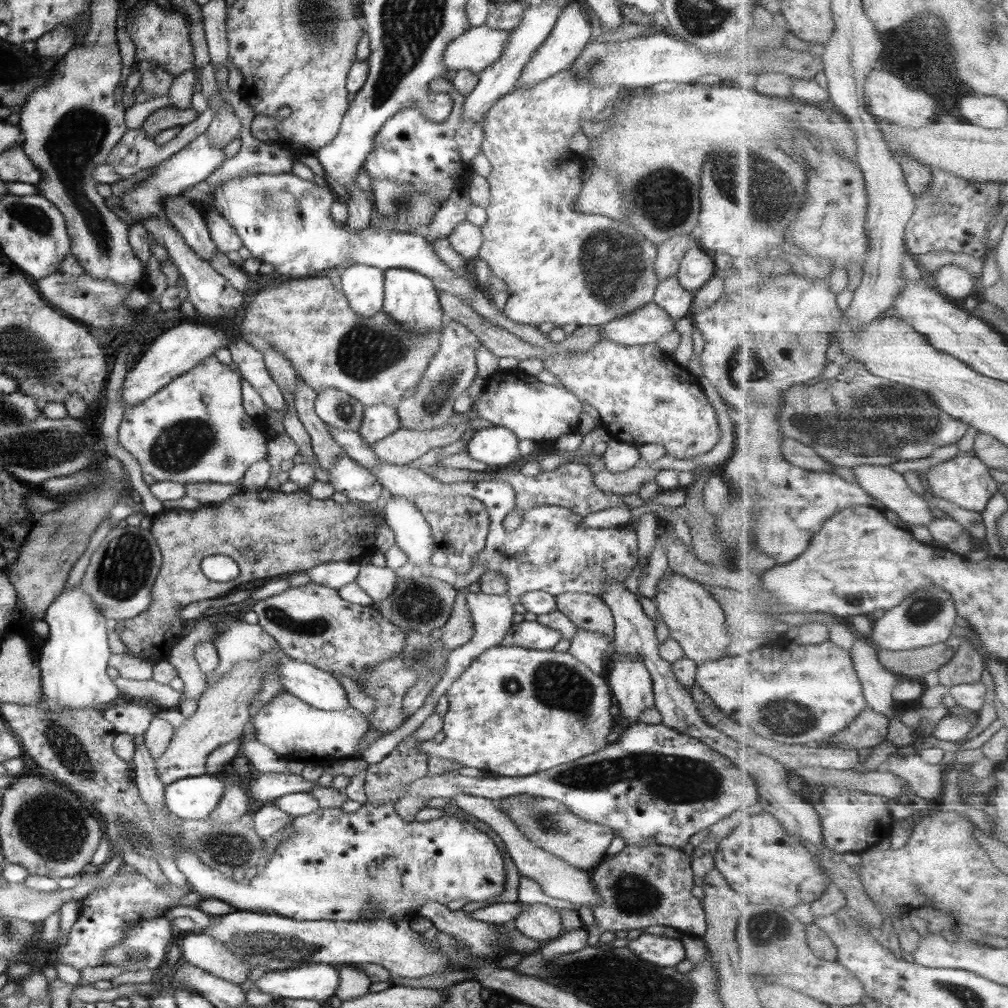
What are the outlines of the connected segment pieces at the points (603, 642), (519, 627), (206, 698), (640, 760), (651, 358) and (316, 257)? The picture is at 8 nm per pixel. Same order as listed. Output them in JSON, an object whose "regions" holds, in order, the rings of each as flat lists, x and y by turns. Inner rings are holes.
{"regions":[[[578,629,567,652,592,672,602,674,602,666,605,665,604,651,610,647,608,637,601,632]],[[524,620,520,624,513,624,508,630,500,646,520,646,528,650,553,650,562,639,560,631,553,630,539,624]],[[280,648,270,655,264,655,258,661,242,661,236,663,230,672,223,678,213,682,202,693,197,702,196,713,186,719,180,710,167,709,163,717,173,725,173,737,169,741,168,748,158,760,155,761,155,769,160,781,165,785,172,784,181,778,205,775,206,757,219,746,228,744,244,735,244,728,251,721,250,706,252,697,261,689,259,680,265,673,265,668,281,662,284,652]],[[632,723,619,738,608,743,594,754,583,756,571,763,560,764,544,772,521,777,492,777,485,774,472,777,456,774,427,775,411,782,403,796,417,794,423,797,453,798,456,793,486,797,489,799,506,798,517,795,532,795,559,800,562,804,584,820,589,820,611,828,615,836,620,836,625,844,646,846,647,844,663,844,680,849,688,844,688,839,696,832,704,830,719,820,726,818,736,810,760,809,759,788,750,770,736,768,725,756,718,754,698,739,681,734,664,724]],[[474,285,471,300,464,300,485,319,505,328,518,338,531,344,534,348,545,354,543,360,544,370,554,374,558,378,561,387,572,392,581,403,589,404,598,410,601,426,605,428,612,439,637,446,652,442,663,444,666,455,677,459,687,459,697,454,710,452,720,442,719,420,717,417,718,402,713,393,701,379,697,379,687,368,680,366,672,360,672,356,660,349,656,343,645,345,625,345,616,341,601,338,586,351,564,351,557,357,551,355,551,348,559,342,553,342,548,335,540,330,540,327,520,325,512,322,504,313,498,313,492,296,486,294]],[[292,172,280,174,250,174,232,178,210,192,215,208,235,228,252,257,274,266,280,278,299,279,318,277,330,268,351,260,383,271,407,268,433,281,469,278,455,273,447,262,436,255,423,233,406,234,386,230,381,226,366,230,348,230,346,224,336,222,331,215,332,203,339,199,330,188,302,180]]]}

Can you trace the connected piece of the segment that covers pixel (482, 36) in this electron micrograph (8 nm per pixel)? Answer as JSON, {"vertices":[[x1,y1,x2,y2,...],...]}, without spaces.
{"vertices":[[486,24,471,26,446,47,444,64,454,72,482,72,503,55,510,35,511,31,493,29]]}

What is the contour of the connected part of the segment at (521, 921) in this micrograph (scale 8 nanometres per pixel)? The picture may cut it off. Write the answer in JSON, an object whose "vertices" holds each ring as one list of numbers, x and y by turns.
{"vertices":[[526,904,528,907,512,921,512,925,524,936,541,943,556,940,565,931,562,919,553,908,546,904]]}

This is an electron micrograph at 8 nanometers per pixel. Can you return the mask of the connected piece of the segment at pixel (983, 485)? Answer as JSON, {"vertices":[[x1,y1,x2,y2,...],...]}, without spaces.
{"vertices":[[959,452,956,457,944,461,926,471,927,488,938,496,962,505,968,510,984,512,990,500,1000,492,1000,483,992,476,993,468,974,453]]}

